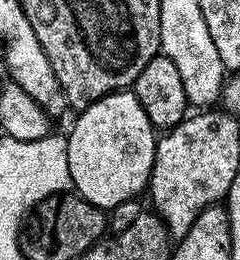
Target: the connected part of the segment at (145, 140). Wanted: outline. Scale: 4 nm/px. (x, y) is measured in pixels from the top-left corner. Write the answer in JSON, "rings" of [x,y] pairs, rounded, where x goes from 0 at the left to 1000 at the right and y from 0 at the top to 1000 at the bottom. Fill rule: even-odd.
{"rings":[[[554,346],[425,369],[321,450],[275,527],[275,654],[313,738],[446,812],[596,746],[621,715],[658,527]]]}

